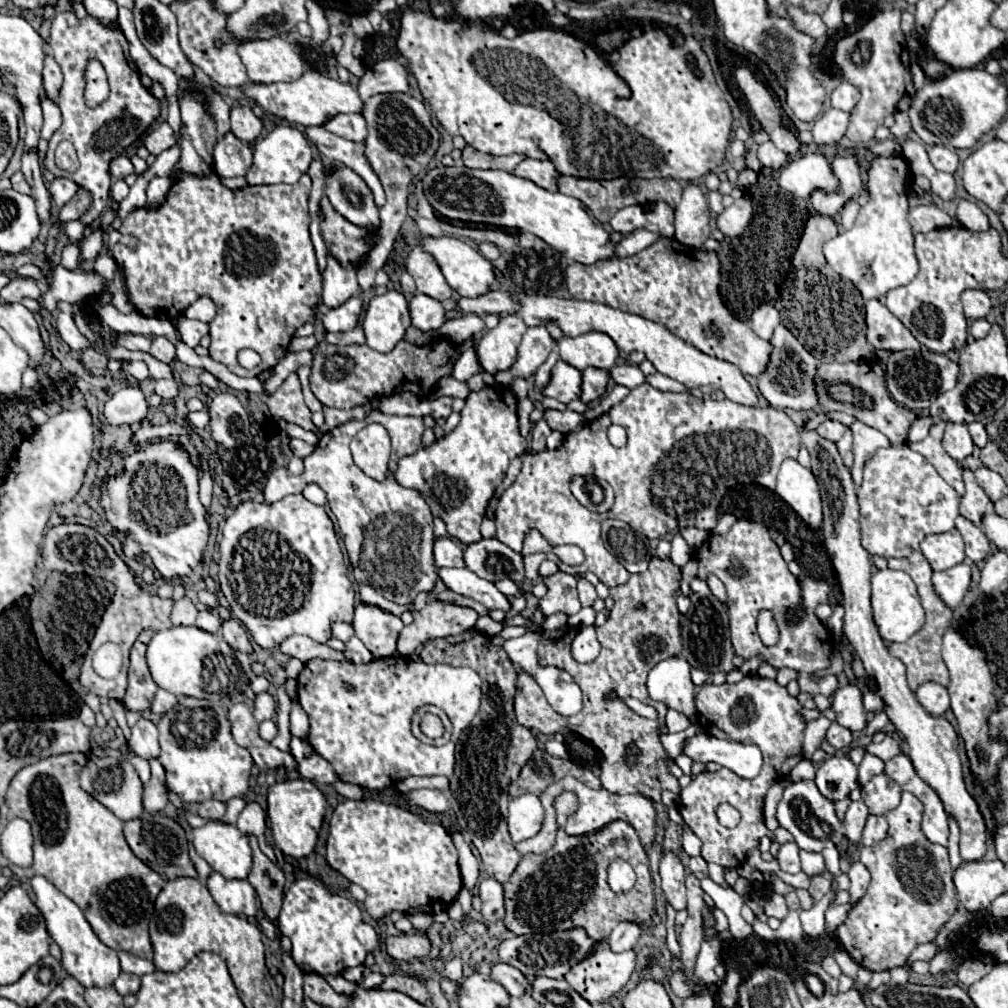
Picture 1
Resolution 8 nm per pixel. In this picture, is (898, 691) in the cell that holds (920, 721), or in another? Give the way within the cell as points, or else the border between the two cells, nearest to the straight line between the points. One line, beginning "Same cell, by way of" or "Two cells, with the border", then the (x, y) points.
Same cell, by way of (903, 709)

